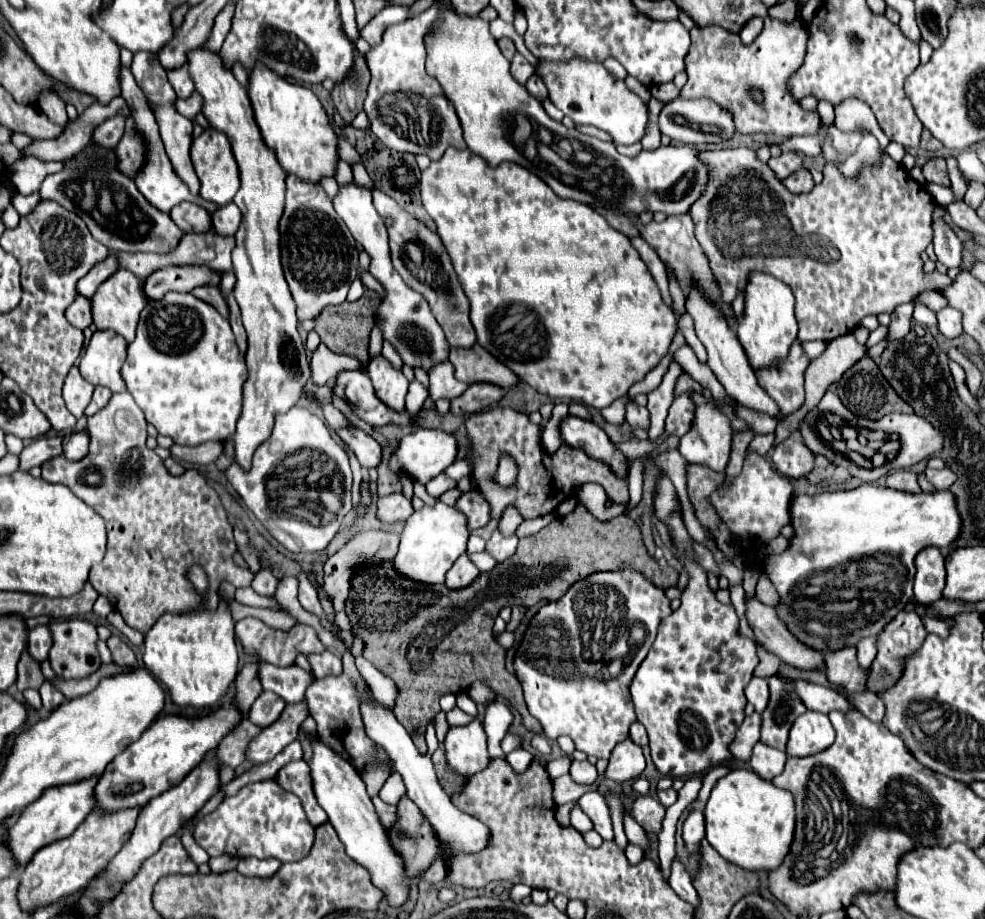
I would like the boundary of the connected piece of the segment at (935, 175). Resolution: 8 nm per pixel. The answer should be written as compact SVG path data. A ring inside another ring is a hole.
M936 157L936 159L930 159L924 167L922 167L922 173L928 181L934 181L934 183L940 183L940 185L950 185L950 179L948 179L948 173L946 173L946 161L944 157Z

